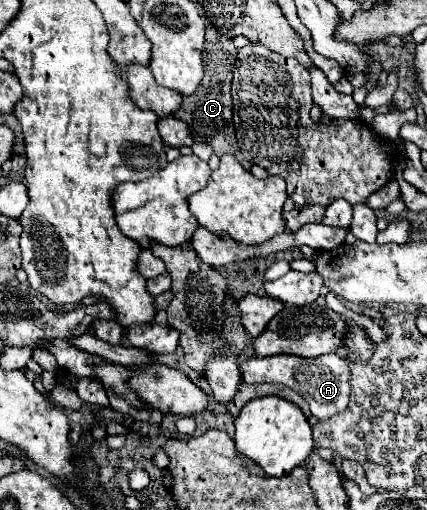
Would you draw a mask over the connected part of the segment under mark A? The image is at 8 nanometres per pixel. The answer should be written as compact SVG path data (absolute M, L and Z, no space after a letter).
M275 354L275 356L251 356L241 362L241 374L247 384L259 384L259 382L271 382L271 384L283 384L297 394L301 394L311 414L319 420L329 418L333 414L343 412L349 402L349 368L343 358L337 354L323 354L317 358L301 358L301 356L289 356L289 354Z

